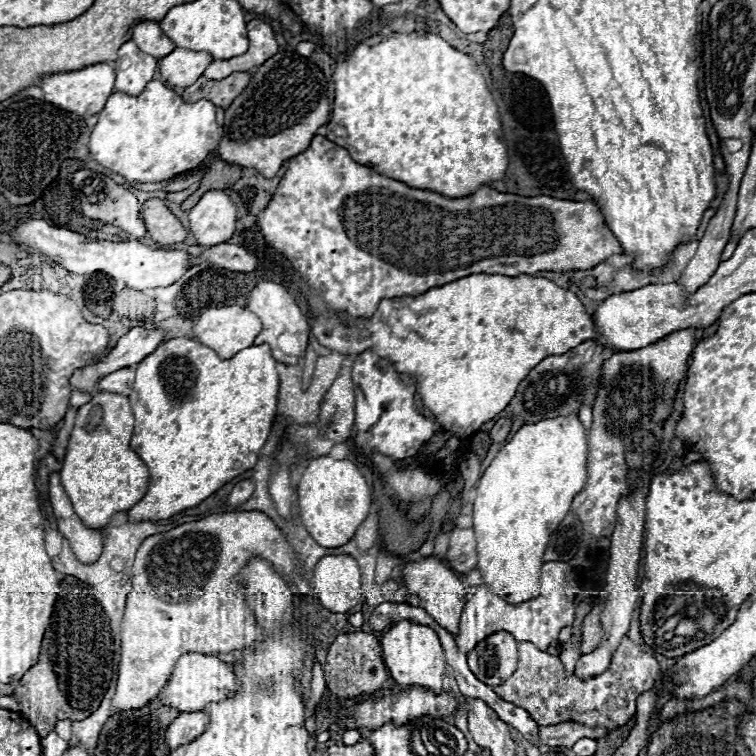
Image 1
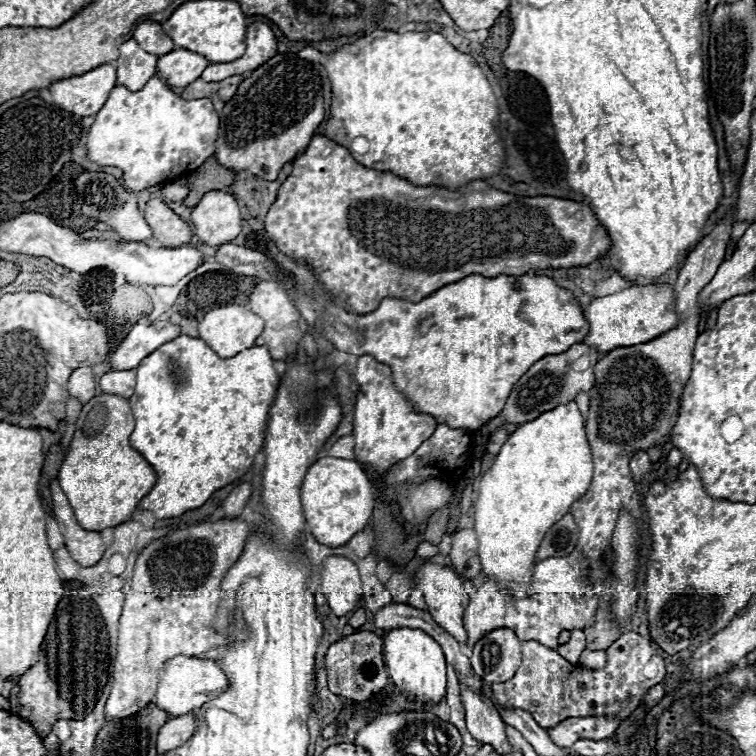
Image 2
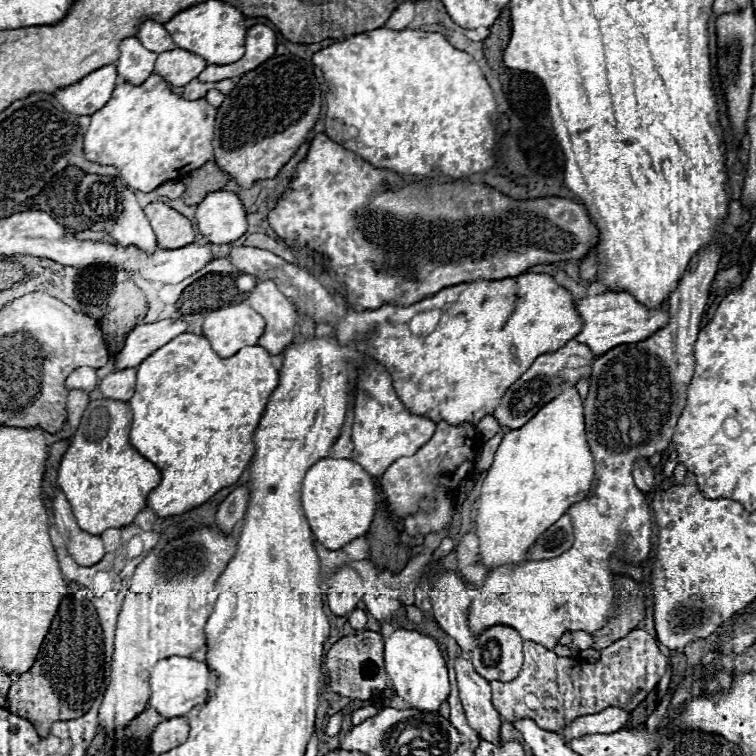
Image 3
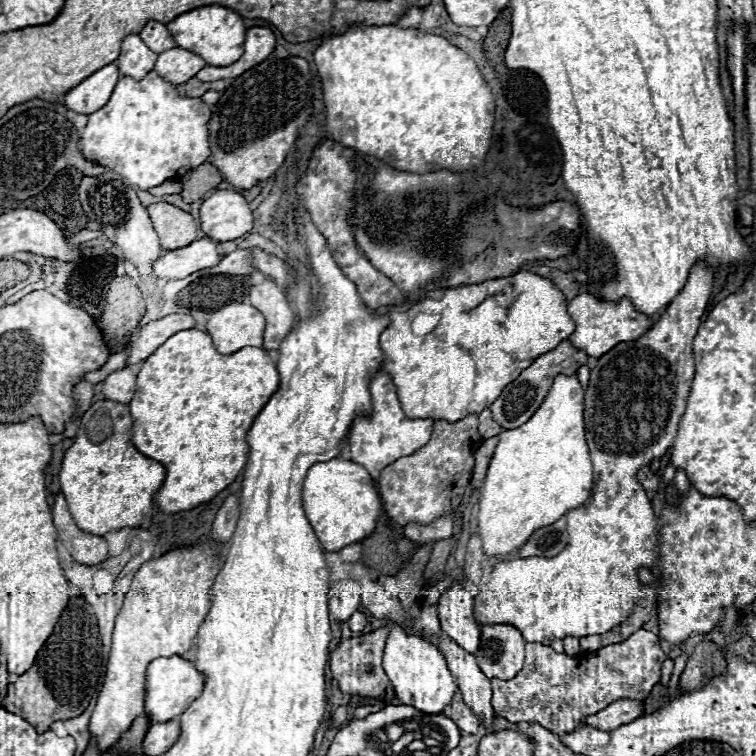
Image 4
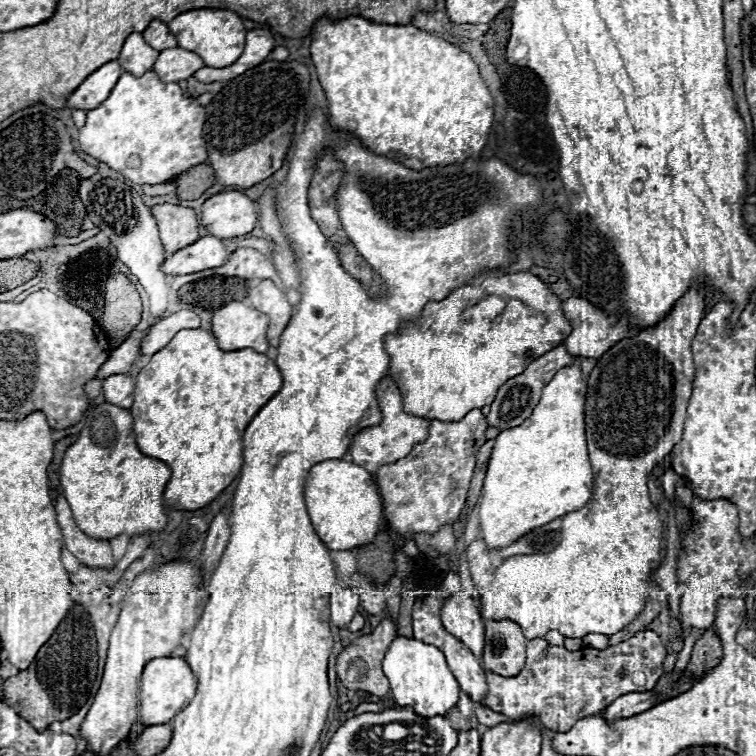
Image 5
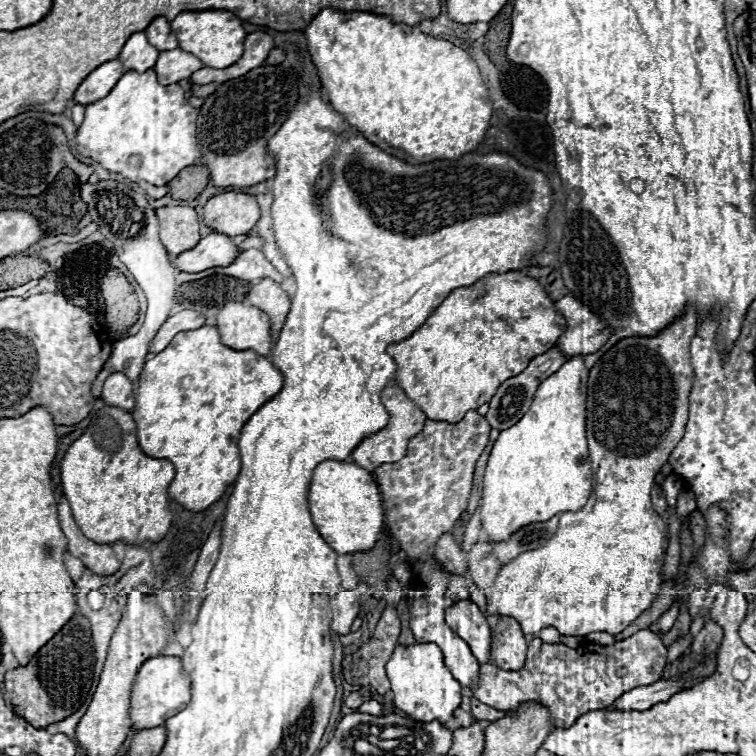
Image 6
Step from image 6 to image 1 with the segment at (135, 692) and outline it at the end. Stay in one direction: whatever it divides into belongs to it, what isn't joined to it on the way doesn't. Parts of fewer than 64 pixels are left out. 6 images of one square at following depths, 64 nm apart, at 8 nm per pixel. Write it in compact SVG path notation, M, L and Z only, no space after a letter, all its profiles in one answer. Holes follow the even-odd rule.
M186 654L178 660L160 696L164 704L170 704L178 708L180 712L200 712L212 702L222 702L222 700L232 698L238 690L240 690L240 680L232 664L222 662L214 654Z

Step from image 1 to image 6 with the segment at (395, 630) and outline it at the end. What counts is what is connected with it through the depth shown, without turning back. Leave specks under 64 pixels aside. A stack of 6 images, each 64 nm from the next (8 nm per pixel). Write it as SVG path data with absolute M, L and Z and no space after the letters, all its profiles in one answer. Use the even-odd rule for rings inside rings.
M396 644L390 660L386 662L386 674L392 684L394 704L420 722L448 722L452 718L452 712L460 706L462 686L446 668L442 650L436 644Z

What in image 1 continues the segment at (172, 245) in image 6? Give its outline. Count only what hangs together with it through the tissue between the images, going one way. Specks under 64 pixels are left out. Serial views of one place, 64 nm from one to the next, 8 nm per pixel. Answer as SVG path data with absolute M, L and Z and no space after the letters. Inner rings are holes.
M150 198L144 202L142 218L144 218L146 230L152 236L152 240L162 246L184 242L184 238L188 234L182 228L180 220L168 210L164 200L160 200L160 198Z

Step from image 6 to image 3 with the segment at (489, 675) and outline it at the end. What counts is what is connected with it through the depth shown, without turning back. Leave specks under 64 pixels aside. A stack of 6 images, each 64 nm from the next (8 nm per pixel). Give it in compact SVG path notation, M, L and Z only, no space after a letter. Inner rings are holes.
M632 630L628 636L616 640L608 648L600 650L600 660L598 664L586 664L584 660L576 658L560 658L552 650L526 640L524 642L524 664L518 672L518 676L510 682L496 682L492 680L492 702L494 708L500 712L504 720L518 720L522 716L532 718L540 728L558 732L558 728L564 728L570 724L570 720L576 720L578 716L588 716L588 714L598 714L610 706L618 706L626 712L632 712L660 682L660 678L666 674L666 656L658 650L656 638L644 630Z

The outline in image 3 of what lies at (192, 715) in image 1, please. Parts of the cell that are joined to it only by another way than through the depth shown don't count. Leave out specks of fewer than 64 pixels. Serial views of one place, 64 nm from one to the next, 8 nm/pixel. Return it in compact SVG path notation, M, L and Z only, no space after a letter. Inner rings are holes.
M170 718L158 724L158 728L152 734L150 748L154 750L154 754L164 754L170 748L176 748L178 744L182 744L188 738L188 732L190 732L190 726L186 718Z

